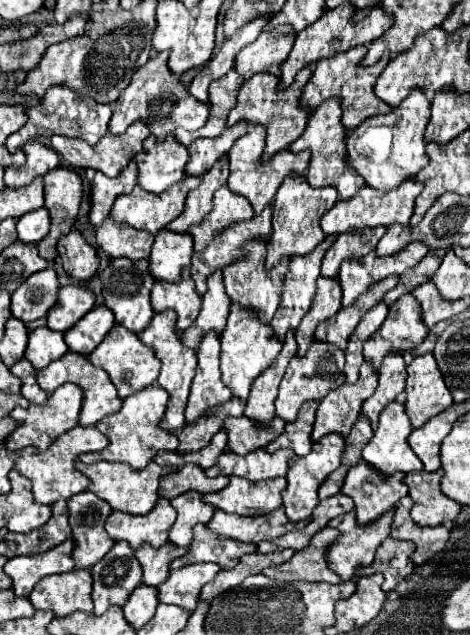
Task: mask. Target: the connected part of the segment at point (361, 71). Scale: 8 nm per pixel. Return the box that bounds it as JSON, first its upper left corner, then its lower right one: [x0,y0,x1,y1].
[301,46,389,132]

